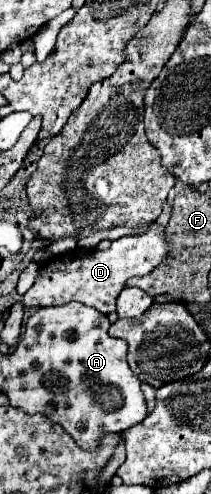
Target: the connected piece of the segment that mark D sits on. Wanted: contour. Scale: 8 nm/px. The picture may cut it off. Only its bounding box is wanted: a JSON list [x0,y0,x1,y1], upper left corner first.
[22,223,170,314]

